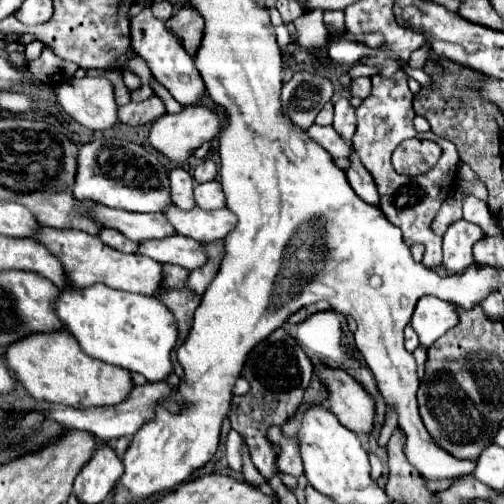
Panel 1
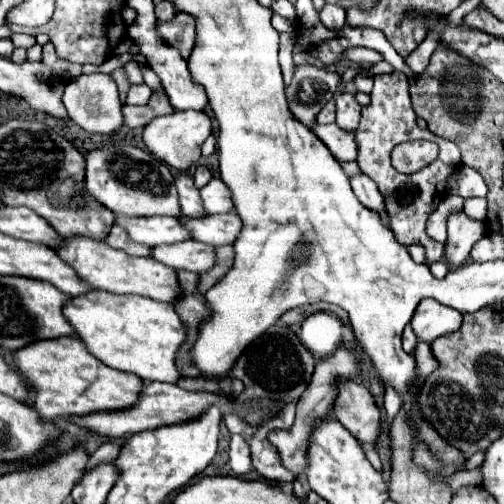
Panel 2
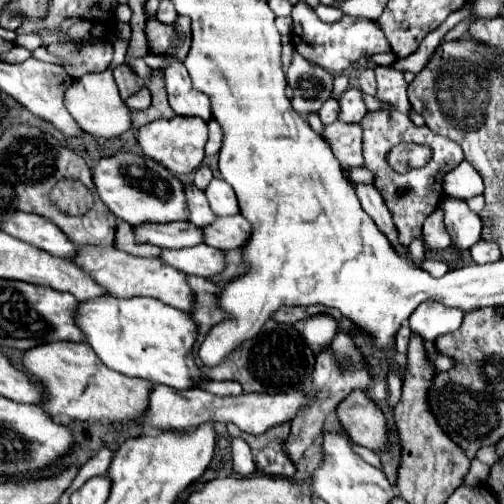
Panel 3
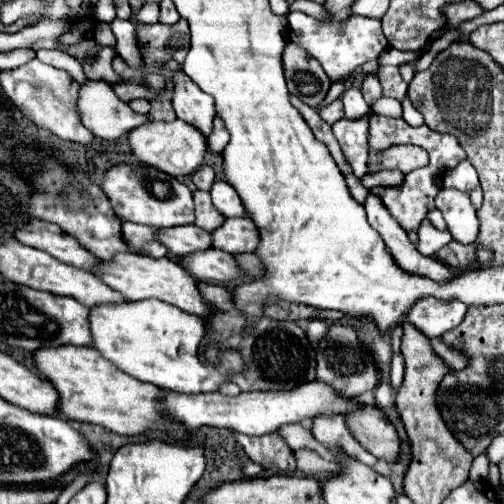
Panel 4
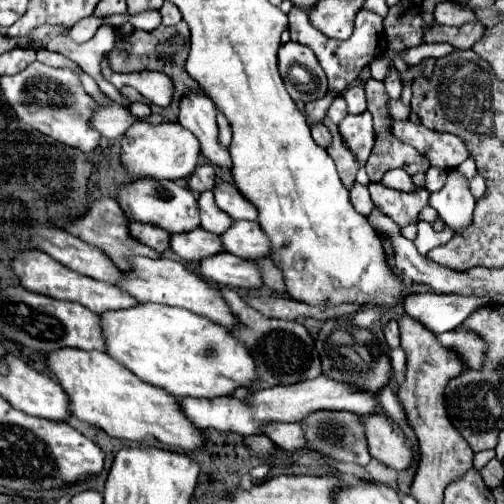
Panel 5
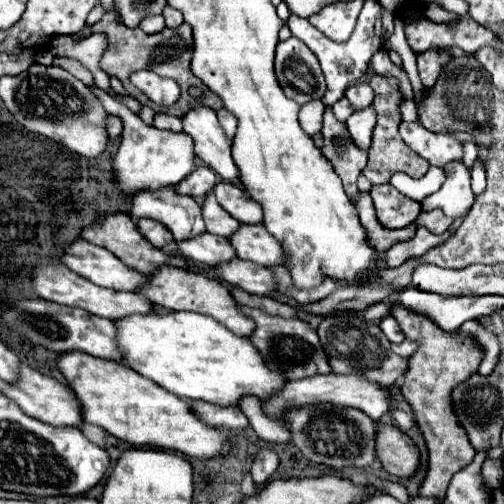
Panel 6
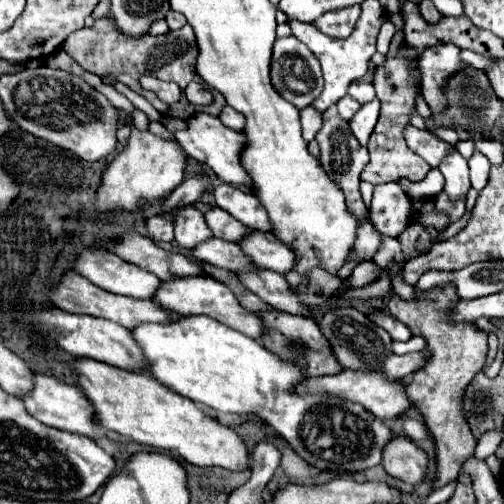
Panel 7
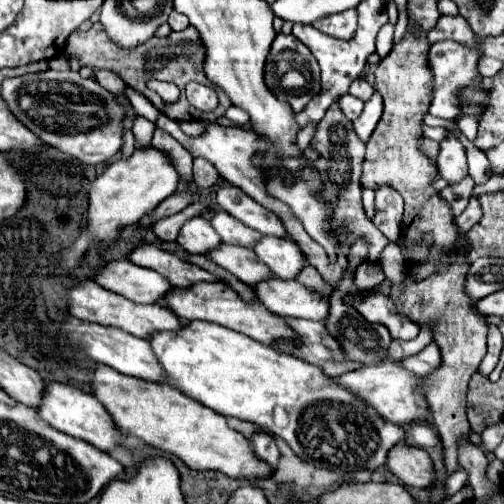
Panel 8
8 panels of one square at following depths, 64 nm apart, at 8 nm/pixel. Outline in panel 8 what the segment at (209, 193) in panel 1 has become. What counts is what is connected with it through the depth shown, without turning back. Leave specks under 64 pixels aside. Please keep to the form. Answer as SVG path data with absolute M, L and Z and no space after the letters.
M224 184L218 190L216 202L220 210L228 212L242 224L258 230L262 236L278 236L278 238L286 236L286 228L276 214L268 212L264 206L254 202L250 196L246 196L240 188L232 184Z

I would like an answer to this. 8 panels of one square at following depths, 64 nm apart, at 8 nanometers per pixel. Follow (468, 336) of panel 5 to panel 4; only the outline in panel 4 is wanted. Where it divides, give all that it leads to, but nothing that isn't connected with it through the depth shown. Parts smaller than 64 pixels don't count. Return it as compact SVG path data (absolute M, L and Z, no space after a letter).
M434 338L430 342L432 342L432 348L438 352L438 356L444 358L454 370L462 370L464 366L468 366L468 356L464 356L458 348L452 348L452 346L444 344L442 338Z

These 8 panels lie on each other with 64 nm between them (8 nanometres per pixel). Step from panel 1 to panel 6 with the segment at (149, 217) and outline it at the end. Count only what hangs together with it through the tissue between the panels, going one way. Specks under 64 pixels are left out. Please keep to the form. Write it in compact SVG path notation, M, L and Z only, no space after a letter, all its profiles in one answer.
M208 232L202 236L196 236L196 238L178 242L178 252L192 262L202 262L208 266L224 264L224 262L236 258L236 252L228 238L214 236Z

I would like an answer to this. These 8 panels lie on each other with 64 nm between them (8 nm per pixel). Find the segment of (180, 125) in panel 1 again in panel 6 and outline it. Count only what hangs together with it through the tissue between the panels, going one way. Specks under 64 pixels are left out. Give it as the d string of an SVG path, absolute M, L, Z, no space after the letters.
M92 88L92 90L102 100L106 112L112 114L112 116L120 116L120 120L124 124L122 144L120 144L120 150L118 150L118 154L114 158L114 164L112 164L114 182L116 182L120 194L130 198L132 194L142 192L142 190L158 192L160 188L176 186L180 180L184 180L192 172L194 150L192 150L192 140L186 134L182 134L182 132L176 134L176 132L168 132L168 130L150 128L140 120L140 116L132 114L124 104L116 102L112 96L108 96L100 88Z

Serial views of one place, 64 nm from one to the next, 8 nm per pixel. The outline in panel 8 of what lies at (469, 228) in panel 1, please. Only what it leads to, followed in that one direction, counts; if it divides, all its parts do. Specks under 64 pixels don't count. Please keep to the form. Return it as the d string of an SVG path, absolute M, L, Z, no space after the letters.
M450 132L442 142L440 142L440 156L436 158L438 172L444 180L452 184L460 182L468 174L468 164L466 164L466 152L462 142L454 132Z

